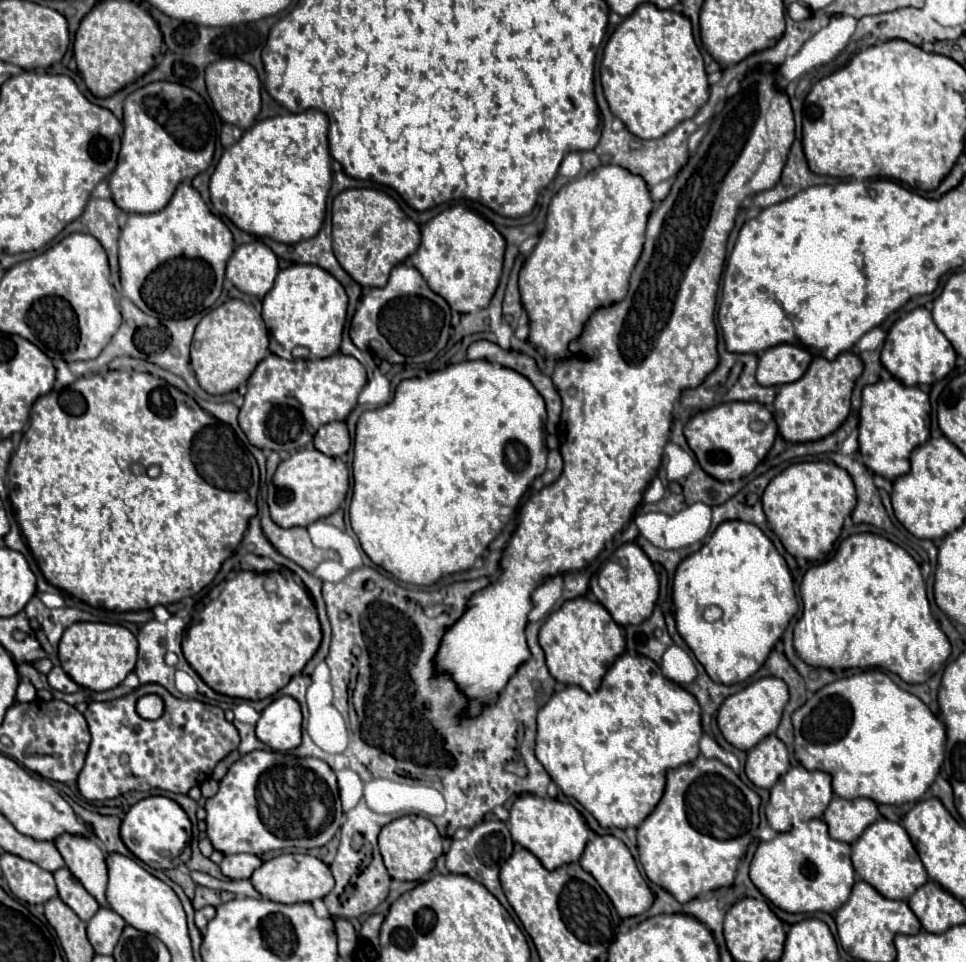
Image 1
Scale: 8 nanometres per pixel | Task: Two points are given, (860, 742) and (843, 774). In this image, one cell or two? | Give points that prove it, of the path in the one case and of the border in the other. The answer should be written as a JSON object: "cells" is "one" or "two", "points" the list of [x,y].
{"cells":"one","points":[[851,779]]}

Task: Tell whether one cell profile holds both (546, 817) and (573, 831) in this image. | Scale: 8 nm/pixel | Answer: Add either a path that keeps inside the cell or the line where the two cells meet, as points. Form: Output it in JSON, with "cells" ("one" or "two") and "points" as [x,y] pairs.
{"cells":"one","points":[[555,824]]}

